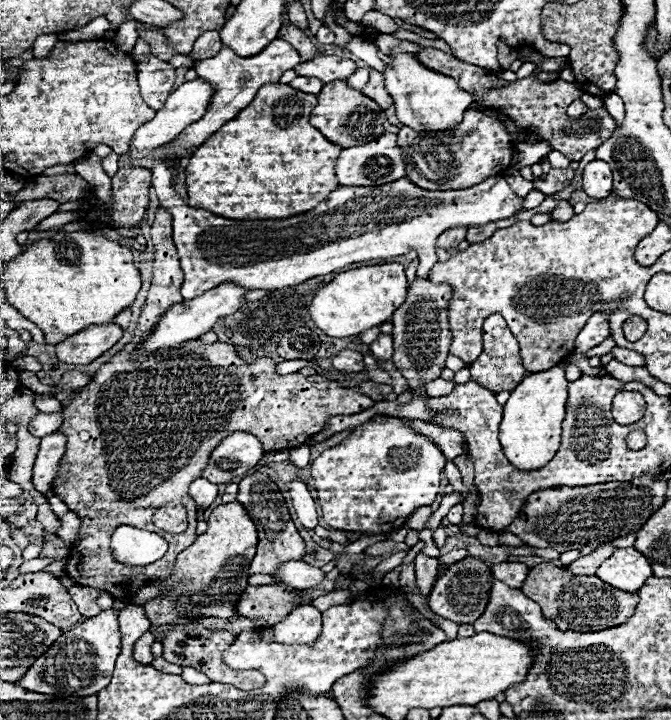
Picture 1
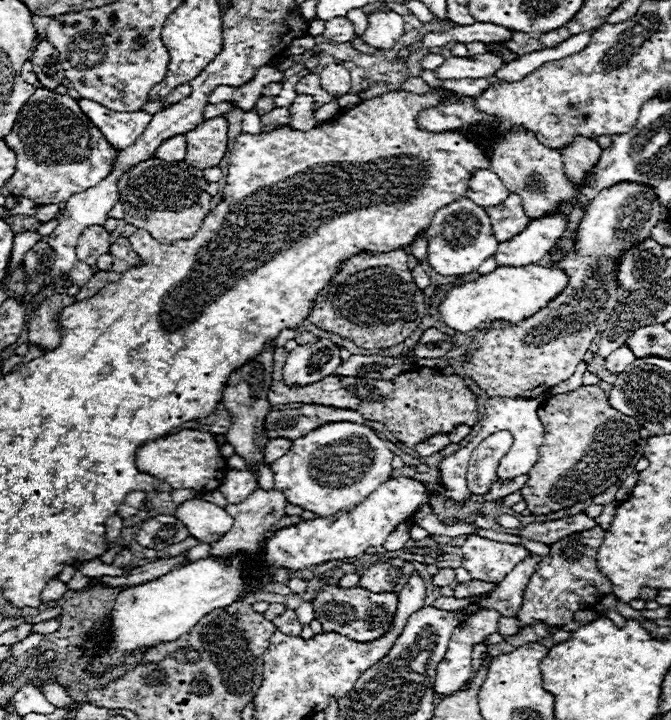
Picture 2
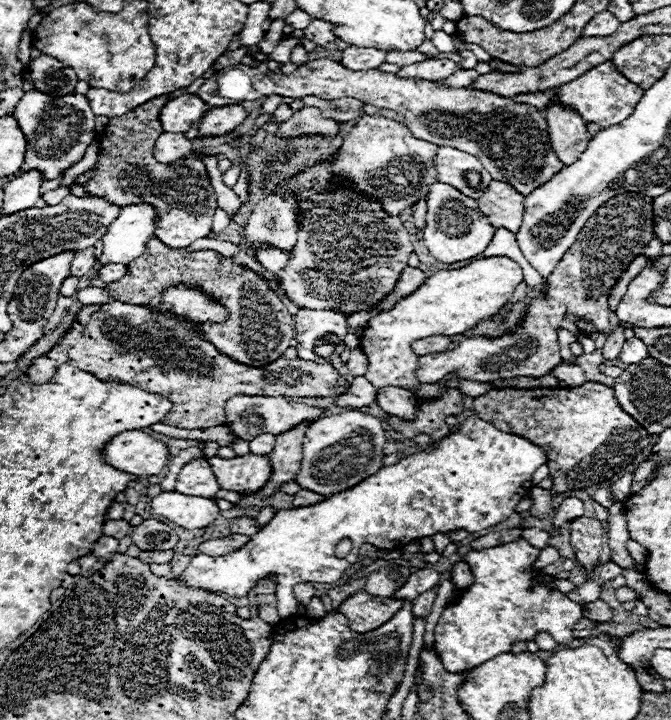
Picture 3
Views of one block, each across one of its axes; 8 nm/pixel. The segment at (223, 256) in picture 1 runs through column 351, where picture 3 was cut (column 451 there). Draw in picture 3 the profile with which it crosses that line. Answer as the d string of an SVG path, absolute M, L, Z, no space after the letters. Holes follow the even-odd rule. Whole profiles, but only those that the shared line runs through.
M436 182L430 186L426 228L422 230L422 236L426 248L438 262L454 264L480 256L494 236L494 226L488 222L484 214L480 214L476 200L460 194L456 188L448 184Z

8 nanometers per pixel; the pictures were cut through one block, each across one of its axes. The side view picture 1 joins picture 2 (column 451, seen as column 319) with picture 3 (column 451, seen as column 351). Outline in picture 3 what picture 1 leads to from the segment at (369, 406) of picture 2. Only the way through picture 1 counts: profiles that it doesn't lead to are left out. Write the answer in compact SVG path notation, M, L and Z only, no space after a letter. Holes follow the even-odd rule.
M446 388L446 392L440 398L432 398L432 402L418 402L414 420L388 416L388 424L410 440L418 434L428 434L432 436L432 440L440 440L450 432L444 420L448 416L458 416L460 412L464 412L462 392L456 388Z

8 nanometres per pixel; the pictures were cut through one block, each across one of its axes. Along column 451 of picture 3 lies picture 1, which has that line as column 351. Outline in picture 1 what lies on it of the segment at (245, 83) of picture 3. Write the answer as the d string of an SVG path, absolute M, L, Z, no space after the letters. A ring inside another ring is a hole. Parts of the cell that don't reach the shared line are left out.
M328 82L318 94L318 106L310 114L310 124L322 132L330 142L346 146L360 146L362 142L370 142L370 138L378 138L378 134L384 132L382 122L386 120L386 114L382 108L366 98L362 92L350 88L346 82Z

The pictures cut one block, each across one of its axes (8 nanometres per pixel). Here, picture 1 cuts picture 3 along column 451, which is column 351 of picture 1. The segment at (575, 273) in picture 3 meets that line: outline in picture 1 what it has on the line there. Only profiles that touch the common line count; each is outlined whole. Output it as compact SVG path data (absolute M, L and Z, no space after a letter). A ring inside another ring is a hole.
M342 350L338 356L334 356L334 368L342 374L358 374L366 370L364 356L356 350Z

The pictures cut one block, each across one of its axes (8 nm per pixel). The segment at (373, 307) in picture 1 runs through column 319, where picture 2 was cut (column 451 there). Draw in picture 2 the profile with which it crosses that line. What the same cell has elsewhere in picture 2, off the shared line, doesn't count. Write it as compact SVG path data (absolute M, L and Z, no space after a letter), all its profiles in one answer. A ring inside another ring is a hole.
M500 266L494 272L480 276L476 282L468 282L464 286L452 288L446 298L440 304L440 316L442 320L458 330L468 332L472 328L478 328L482 322L494 322L494 320L508 320L508 322L520 322L524 318L530 318L536 314L536 310L542 310L544 304L548 304L564 286L568 286L568 274L554 266L518 266L518 268L506 268Z

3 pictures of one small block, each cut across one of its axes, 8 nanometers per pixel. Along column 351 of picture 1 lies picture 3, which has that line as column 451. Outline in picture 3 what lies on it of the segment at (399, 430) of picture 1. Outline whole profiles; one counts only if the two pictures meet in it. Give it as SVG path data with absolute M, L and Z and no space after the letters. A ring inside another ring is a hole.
M474 414L462 424L460 432L448 434L440 442L428 446L428 450L410 454L398 464L382 468L378 474L366 478L364 482L360 482L350 490L334 494L314 506L276 512L272 520L258 534L250 536L250 540L242 548L226 556L206 556L206 554L194 556L186 566L186 570L176 578L186 586L208 590L212 594L228 594L228 596L244 598L256 586L258 580L276 574L278 612L280 616L286 618L296 614L296 606L294 606L296 600L292 594L294 584L338 582L342 578L342 572L358 562L358 550L362 544L372 544L384 550L396 550L412 542L414 538L432 536L438 532L462 530L462 528L468 532L478 532L482 528L504 522L516 510L516 504L524 496L528 496L532 488L532 472L544 462L546 462L546 454L538 446L534 446L526 438L504 434ZM344 538L352 542L352 550L346 558L336 558L334 548Z

